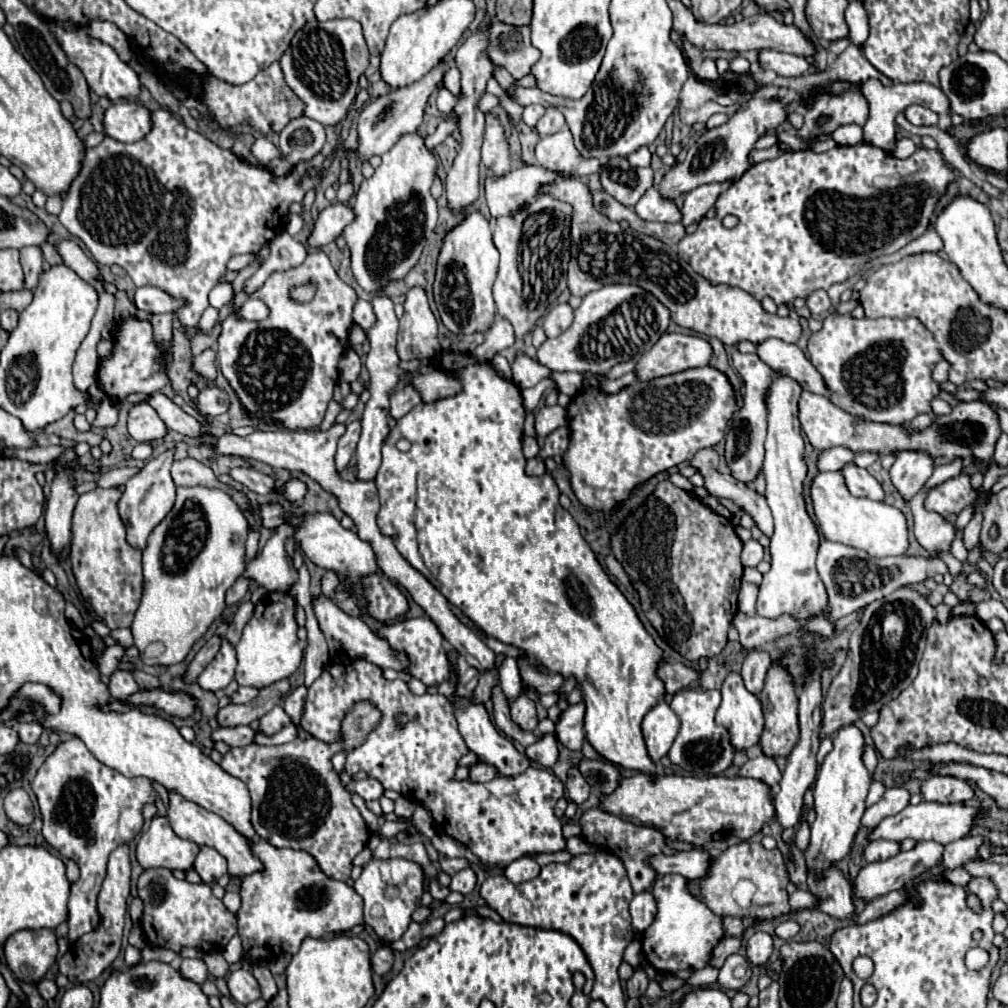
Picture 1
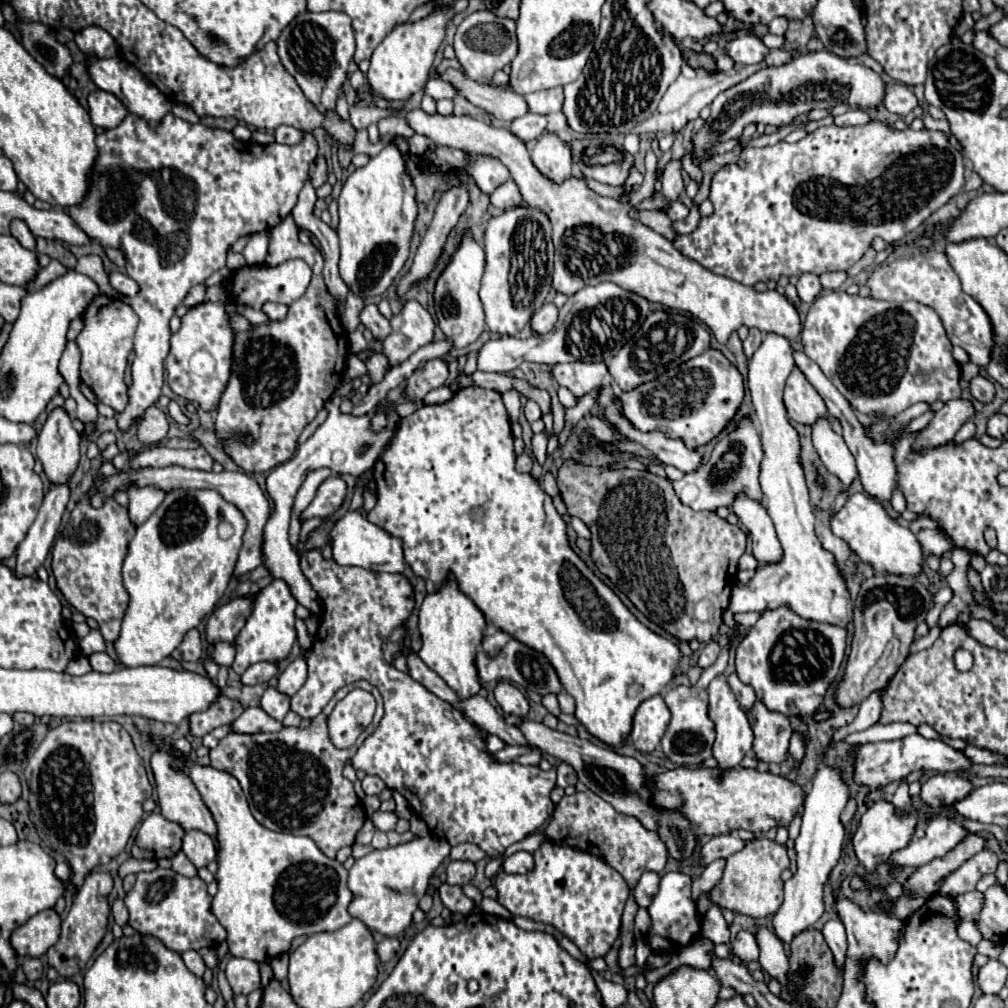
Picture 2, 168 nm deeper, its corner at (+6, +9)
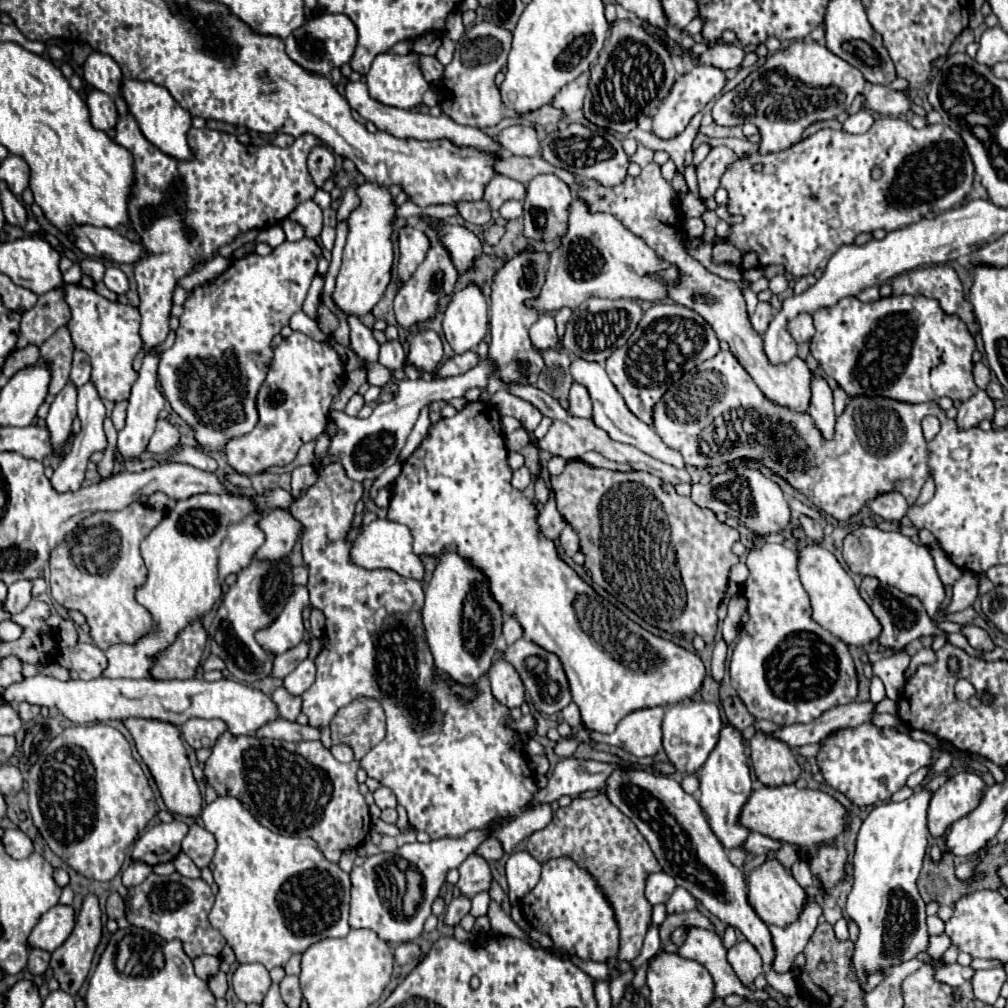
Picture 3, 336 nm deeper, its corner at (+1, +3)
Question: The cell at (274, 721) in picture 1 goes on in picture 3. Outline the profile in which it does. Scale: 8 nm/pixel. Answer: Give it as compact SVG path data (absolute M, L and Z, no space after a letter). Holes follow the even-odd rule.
M283 686L277 688L277 690L271 694L271 698L273 698L273 702L277 704L281 718L293 722L293 720L301 714L301 702L303 702L301 696L293 696L293 694L289 694Z

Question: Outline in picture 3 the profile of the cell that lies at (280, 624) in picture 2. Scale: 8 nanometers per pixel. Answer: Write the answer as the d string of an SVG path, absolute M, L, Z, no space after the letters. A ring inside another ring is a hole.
M295 586L293 594L289 596L281 616L265 630L257 632L257 642L273 654L283 654L289 648L297 646L303 640L305 628L301 610L309 604L309 594L305 586Z

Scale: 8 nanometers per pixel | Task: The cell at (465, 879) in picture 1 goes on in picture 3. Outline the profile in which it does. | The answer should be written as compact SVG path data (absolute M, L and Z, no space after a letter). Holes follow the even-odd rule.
M471 854L461 866L459 866L459 890L465 898L473 898L479 892L487 892L491 886L491 870L487 860L481 860L481 856Z

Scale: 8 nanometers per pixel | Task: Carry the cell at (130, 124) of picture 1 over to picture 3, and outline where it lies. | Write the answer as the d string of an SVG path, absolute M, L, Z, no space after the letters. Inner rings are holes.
M93 90L87 96L87 106L89 106L89 112L91 112L91 124L95 128L105 130L105 132L115 128L115 124L119 120L119 114L117 114L115 102L113 102L111 96L107 96L101 90Z

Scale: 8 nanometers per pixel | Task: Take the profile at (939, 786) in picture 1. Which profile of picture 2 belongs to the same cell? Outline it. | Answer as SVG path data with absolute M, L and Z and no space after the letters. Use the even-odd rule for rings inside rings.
M934 774L922 784L920 798L924 804L938 808L962 800L970 790L972 784L958 774Z

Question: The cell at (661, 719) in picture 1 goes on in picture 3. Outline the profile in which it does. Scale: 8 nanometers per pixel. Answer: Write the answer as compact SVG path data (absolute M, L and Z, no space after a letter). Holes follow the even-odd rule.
M645 708L625 716L613 734L591 733L598 743L617 746L633 756L655 756L661 748L661 722L665 708Z

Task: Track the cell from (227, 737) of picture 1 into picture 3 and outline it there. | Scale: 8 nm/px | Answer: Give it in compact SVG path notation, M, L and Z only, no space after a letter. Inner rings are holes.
M279 718L279 720L269 722L263 728L259 728L257 736L285 740L285 742L301 742L301 740L319 740L319 730Z

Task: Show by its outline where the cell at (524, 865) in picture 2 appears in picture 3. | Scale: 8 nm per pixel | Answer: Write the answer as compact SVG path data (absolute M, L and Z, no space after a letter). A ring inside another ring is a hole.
M513 852L507 860L507 882L509 882L509 902L517 904L527 896L539 882L541 864L529 852Z

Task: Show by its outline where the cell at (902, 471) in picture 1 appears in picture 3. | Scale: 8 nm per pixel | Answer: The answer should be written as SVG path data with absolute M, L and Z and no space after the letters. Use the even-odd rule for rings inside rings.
M979 390L975 396L971 396L967 402L959 406L959 416L957 416L957 426L961 430L967 430L971 426L977 426L981 420L991 420L995 412L993 400L987 396L985 390Z

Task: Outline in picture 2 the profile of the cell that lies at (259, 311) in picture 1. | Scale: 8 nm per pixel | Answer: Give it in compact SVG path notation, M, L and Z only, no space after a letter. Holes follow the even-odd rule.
M266 302L260 310L262 310L270 320L280 320L280 318L286 316L286 306L276 304L276 302Z

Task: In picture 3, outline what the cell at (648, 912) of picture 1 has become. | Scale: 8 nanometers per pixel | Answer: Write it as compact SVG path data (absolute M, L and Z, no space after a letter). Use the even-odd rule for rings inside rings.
M655 872L655 874L651 874L647 878L645 896L653 906L655 904L663 904L665 900L669 900L673 890L675 890L675 880L665 872Z

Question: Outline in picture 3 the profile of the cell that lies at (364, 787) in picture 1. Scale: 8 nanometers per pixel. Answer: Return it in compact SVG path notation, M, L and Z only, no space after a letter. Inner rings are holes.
M379 788L375 790L375 804L379 808L395 808L397 806L397 800L395 800L395 794L389 790L389 788Z

